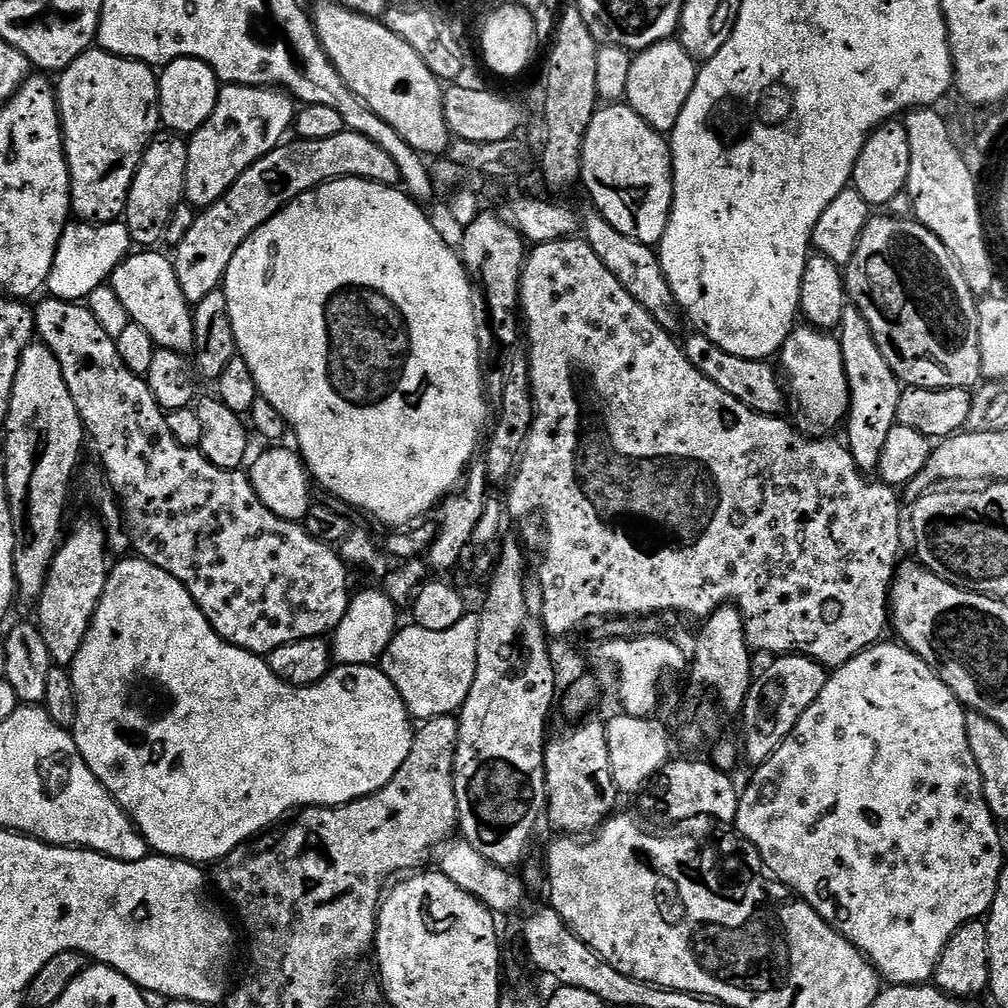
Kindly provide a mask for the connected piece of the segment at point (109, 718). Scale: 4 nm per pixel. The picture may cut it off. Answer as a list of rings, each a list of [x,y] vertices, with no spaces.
[[[133,558],[111,565],[106,590],[102,590],[102,598],[94,610],[84,641],[72,660],[70,671],[76,695],[76,720],[70,731],[86,766],[90,766],[98,782],[102,782],[102,786],[106,786],[106,790],[120,803],[153,853],[170,856],[173,860],[189,860],[197,866],[212,866],[217,860],[233,855],[237,851],[236,844],[250,839],[267,824],[282,819],[291,808],[338,808],[351,800],[361,800],[363,796],[382,790],[382,786],[398,774],[402,762],[406,762],[406,757],[410,755],[414,735],[413,716],[408,712],[406,702],[402,702],[402,694],[394,690],[394,682],[386,678],[380,667],[337,663],[316,684],[309,688],[295,688],[277,678],[265,657],[225,642],[212,629],[210,622],[206,622],[202,610],[198,610],[194,598],[190,598],[182,582],[148,560]]]

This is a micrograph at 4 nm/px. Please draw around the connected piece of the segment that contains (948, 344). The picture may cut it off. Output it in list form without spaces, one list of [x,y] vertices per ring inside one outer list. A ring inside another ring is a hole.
[[[891,214],[884,216],[869,215],[866,226],[858,238],[857,245],[850,262],[843,269],[844,290],[848,293],[851,307],[857,308],[870,326],[870,334],[874,336],[874,342],[878,344],[878,350],[882,352],[882,358],[886,358],[886,366],[899,378],[901,385],[910,388],[966,388],[975,389],[981,383],[982,377],[982,354],[978,346],[978,310],[976,309],[978,300],[966,286],[966,278],[962,278],[962,270],[954,262],[950,250],[942,246],[940,241],[929,228],[925,228],[919,220],[915,218],[901,218]]]

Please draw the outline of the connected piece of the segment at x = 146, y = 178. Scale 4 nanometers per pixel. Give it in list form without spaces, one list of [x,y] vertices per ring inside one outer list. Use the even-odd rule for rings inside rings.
[[[167,130],[157,132],[155,138],[146,146],[132,179],[122,217],[123,223],[130,230],[133,245],[148,250],[163,241],[174,210],[184,200],[187,153],[188,140],[183,135]]]

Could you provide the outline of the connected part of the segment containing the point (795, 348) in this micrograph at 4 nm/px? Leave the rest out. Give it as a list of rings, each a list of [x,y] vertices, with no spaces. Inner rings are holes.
[[[811,326],[793,327],[791,334],[778,353],[779,367],[782,369],[783,379],[786,381],[787,391],[790,393],[790,412],[796,415],[795,427],[805,436],[817,438],[827,437],[836,427],[845,423],[848,414],[848,379],[844,377],[844,363],[839,339],[827,331]]]

